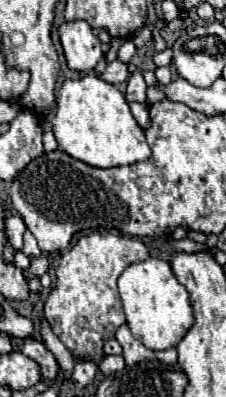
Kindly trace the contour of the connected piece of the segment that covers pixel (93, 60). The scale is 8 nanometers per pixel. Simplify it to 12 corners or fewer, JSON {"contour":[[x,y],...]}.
{"contour":[[84,20],[58,34],[68,68],[92,72],[104,54]]}

